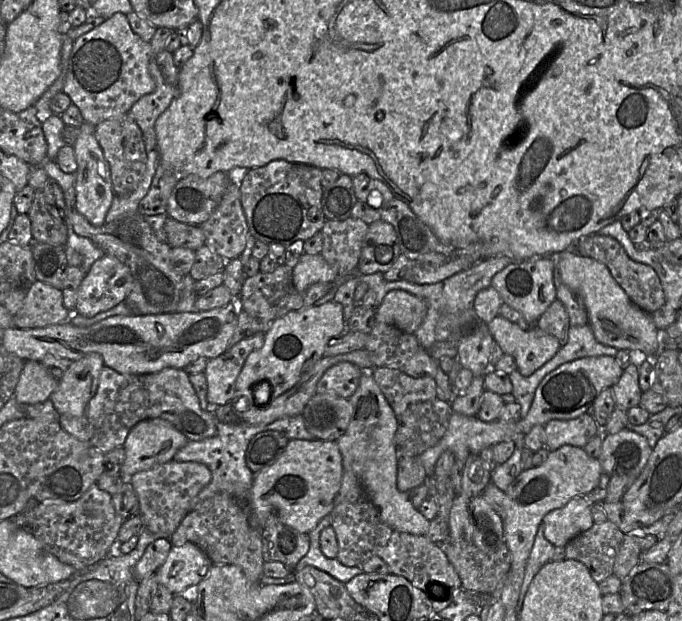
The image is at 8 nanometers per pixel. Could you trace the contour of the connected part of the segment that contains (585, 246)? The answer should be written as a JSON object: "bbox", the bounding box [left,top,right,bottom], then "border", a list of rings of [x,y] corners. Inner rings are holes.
{"bbox":[570,234,665,314],"border":[[[592,234],[579,239],[574,247],[570,249],[574,249],[581,256],[605,264],[631,302],[643,311],[652,314],[665,304],[664,289],[656,271],[648,265],[632,260],[615,238]]]}

